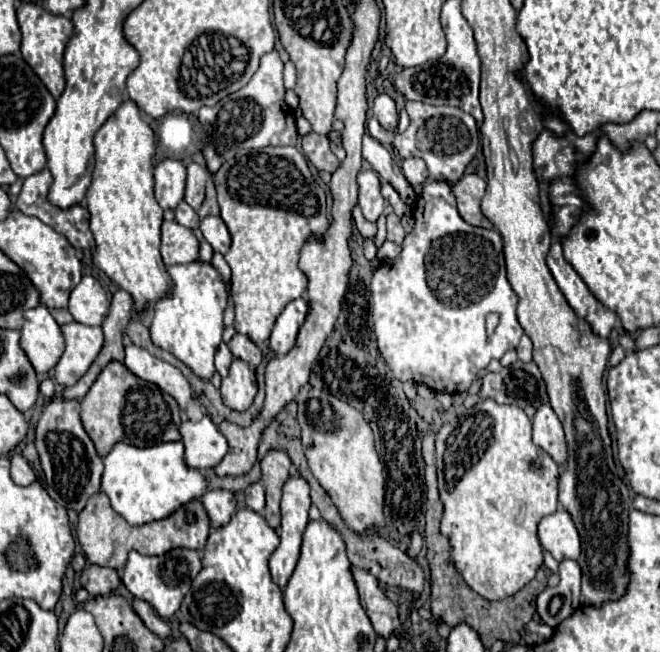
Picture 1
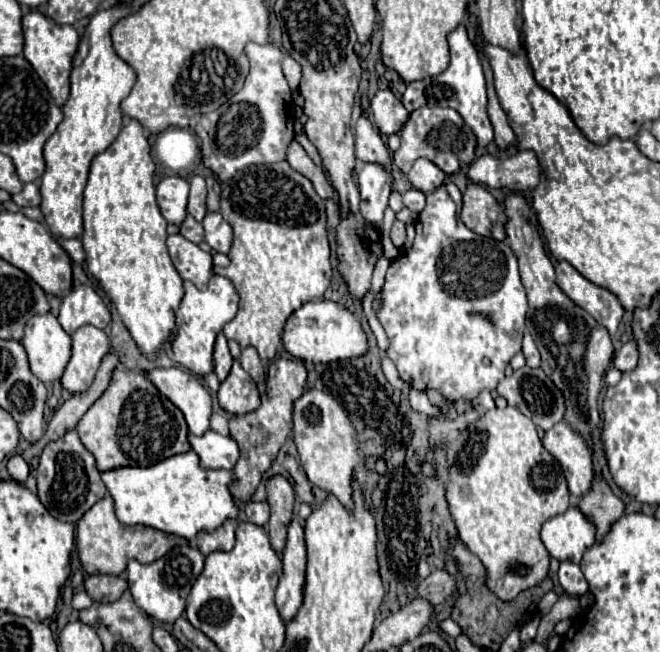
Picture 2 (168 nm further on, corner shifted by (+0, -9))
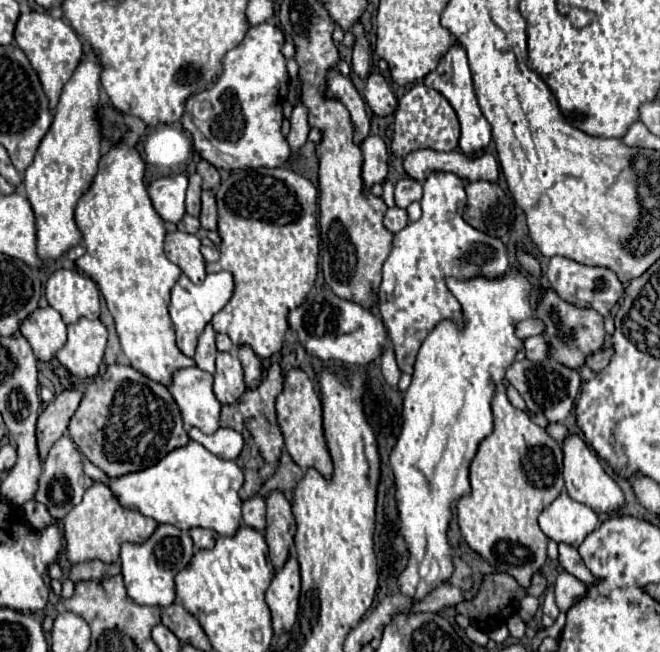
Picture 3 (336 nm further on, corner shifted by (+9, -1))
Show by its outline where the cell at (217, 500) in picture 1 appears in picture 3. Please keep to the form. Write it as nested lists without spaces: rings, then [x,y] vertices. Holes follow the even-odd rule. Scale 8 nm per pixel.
[[[201,527],[191,529],[189,535],[191,535],[191,539],[193,539],[193,543],[195,543],[197,549],[213,549],[215,547],[215,541],[219,539],[219,533],[217,531],[201,529]]]

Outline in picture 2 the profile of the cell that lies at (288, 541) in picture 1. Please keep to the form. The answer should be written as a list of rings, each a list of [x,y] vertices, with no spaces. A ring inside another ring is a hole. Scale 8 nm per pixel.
[[[294,519],[288,527],[286,549],[282,553],[282,577],[276,587],[276,607],[280,617],[288,623],[294,619],[302,605],[304,583],[306,583],[306,547],[304,547],[304,529]]]

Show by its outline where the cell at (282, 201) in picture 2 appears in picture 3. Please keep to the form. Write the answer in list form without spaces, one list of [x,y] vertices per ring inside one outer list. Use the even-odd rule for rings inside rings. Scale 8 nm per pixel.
[[[259,167],[259,169],[245,169],[245,171],[233,171],[229,173],[219,189],[215,191],[215,199],[217,199],[217,209],[219,209],[219,235],[223,239],[221,247],[219,247],[219,261],[215,263],[207,263],[205,269],[207,273],[215,273],[215,271],[231,271],[233,273],[233,279],[235,279],[235,293],[233,297],[229,299],[229,303],[213,317],[213,329],[217,333],[227,333],[233,341],[235,347],[239,345],[249,345],[253,347],[255,355],[261,357],[261,359],[267,359],[271,357],[273,353],[277,353],[281,349],[281,341],[283,341],[283,335],[287,333],[287,311],[301,305],[307,297],[307,293],[311,291],[315,279],[317,279],[317,259],[319,259],[319,231],[317,231],[317,189],[313,187],[313,183],[305,177],[301,177],[299,173],[295,173],[293,169],[289,167],[275,167],[275,169],[269,169],[269,167]]]

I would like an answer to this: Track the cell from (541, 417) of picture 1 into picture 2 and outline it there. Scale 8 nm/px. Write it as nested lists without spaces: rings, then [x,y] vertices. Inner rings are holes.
[[[560,421],[546,431],[542,445],[562,465],[570,493],[578,499],[586,495],[594,481],[594,461],[586,441],[566,421]]]

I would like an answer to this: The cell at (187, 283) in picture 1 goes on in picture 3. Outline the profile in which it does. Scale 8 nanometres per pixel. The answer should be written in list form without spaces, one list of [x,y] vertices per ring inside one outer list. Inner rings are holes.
[[[219,271],[219,273],[209,273],[201,285],[195,285],[189,281],[187,275],[181,275],[175,287],[171,289],[171,303],[169,303],[169,315],[173,319],[175,331],[177,331],[177,347],[187,355],[193,357],[197,349],[197,337],[205,329],[205,325],[211,321],[211,317],[221,311],[227,301],[233,295],[233,275],[229,271]]]

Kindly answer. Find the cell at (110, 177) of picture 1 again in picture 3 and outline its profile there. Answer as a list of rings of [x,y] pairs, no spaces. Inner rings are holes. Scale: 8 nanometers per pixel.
[[[125,141],[115,143],[101,157],[99,171],[75,209],[75,223],[83,233],[83,247],[85,247],[85,255],[79,257],[75,263],[83,273],[87,273],[97,283],[101,295],[105,297],[107,309],[115,319],[121,349],[131,361],[131,365],[149,379],[169,385],[173,371],[181,367],[191,367],[195,365],[195,361],[185,357],[175,345],[175,329],[167,313],[167,305],[169,305],[169,291],[177,283],[181,269],[173,265],[163,253],[163,239],[165,239],[163,219],[153,209],[153,203],[143,183],[143,175],[145,175],[145,163],[139,151],[135,147],[129,147]]]

